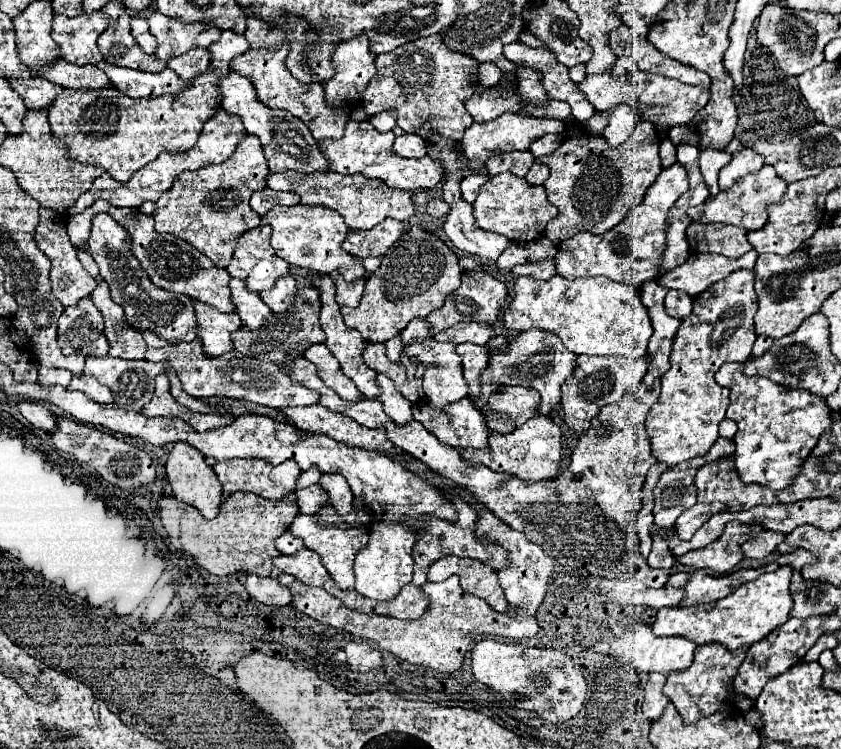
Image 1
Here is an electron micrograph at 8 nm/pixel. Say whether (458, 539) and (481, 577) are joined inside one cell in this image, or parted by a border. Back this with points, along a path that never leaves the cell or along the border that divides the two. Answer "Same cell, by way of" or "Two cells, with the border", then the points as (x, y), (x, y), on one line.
Two cells, with the border (429, 582), (428, 571), (430, 565), (450, 555), (481, 561), (484, 565), (487, 565), (487, 568), (491, 568), (493, 572), (498, 573)

